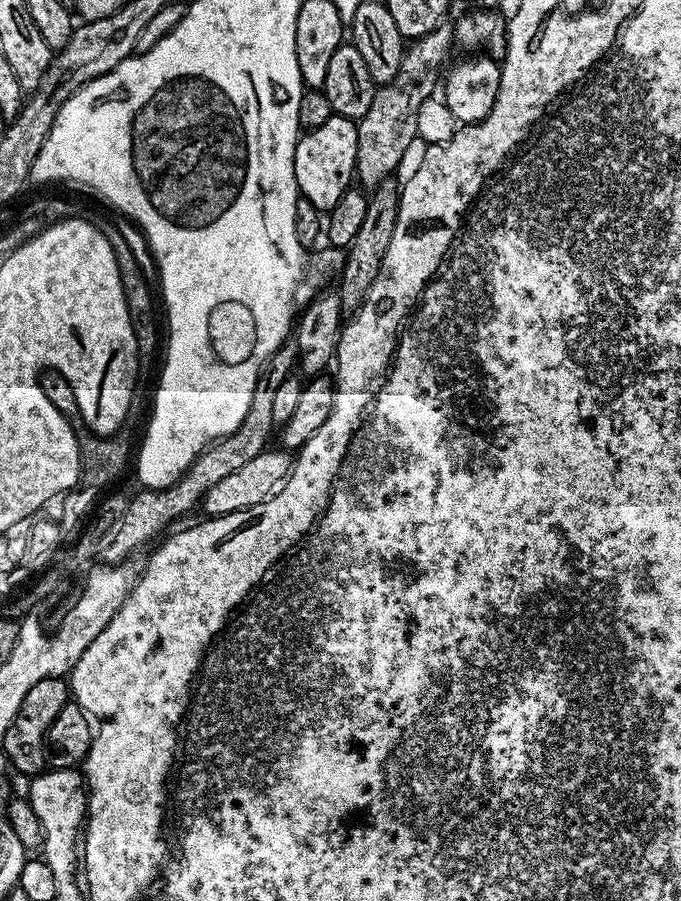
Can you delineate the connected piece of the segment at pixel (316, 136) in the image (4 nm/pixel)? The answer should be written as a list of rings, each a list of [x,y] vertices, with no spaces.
[[[333,114],[322,126],[309,128],[296,141],[294,150],[294,178],[299,195],[309,200],[321,214],[338,203],[338,198],[353,187],[358,154],[357,121]]]

